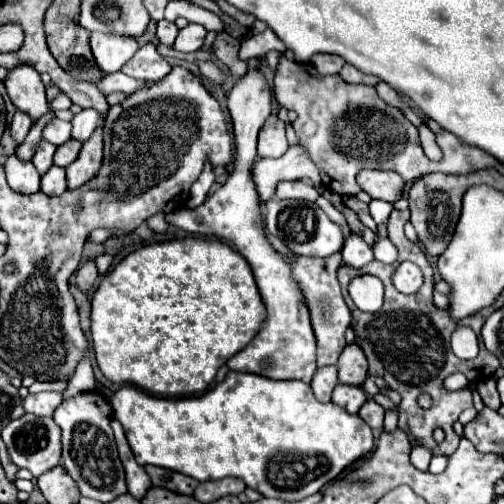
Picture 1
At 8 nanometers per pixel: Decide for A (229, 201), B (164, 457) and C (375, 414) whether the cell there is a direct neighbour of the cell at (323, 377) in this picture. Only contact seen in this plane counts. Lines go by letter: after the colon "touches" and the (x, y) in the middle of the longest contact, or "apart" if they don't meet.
A: touches (313, 375)
B: touches (315, 396)
C: apart

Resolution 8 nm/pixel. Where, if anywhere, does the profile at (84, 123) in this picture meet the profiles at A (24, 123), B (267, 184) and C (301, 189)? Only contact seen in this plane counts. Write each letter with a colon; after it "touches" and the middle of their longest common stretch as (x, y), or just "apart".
A: apart
B: apart
C: apart

